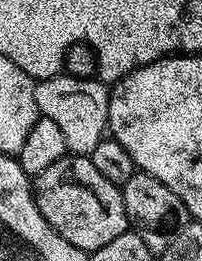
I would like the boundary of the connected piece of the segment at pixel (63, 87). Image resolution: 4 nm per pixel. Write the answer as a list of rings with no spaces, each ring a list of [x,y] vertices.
[[[61,74],[35,81],[34,102],[39,115],[52,119],[59,126],[62,135],[66,137],[69,153],[86,156],[94,150],[94,146],[98,146],[100,140],[105,139],[108,132],[110,88],[96,78],[87,80],[84,76],[68,75]]]

